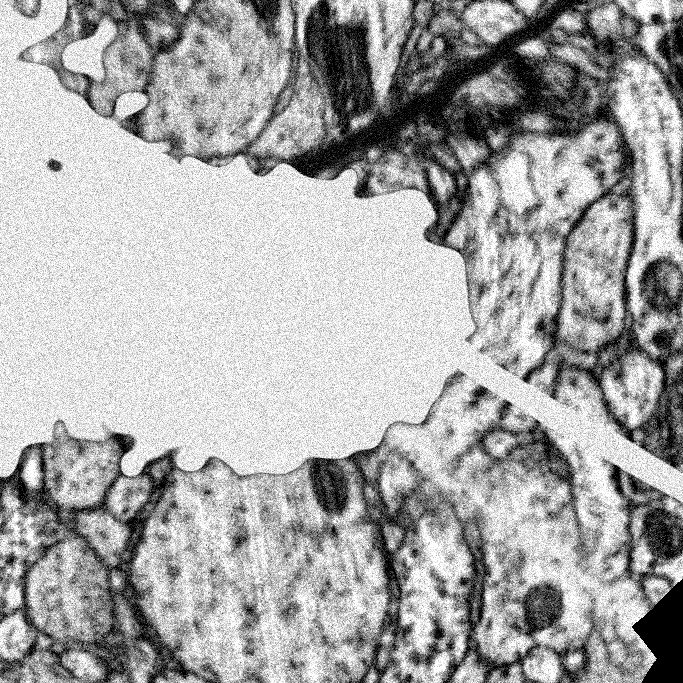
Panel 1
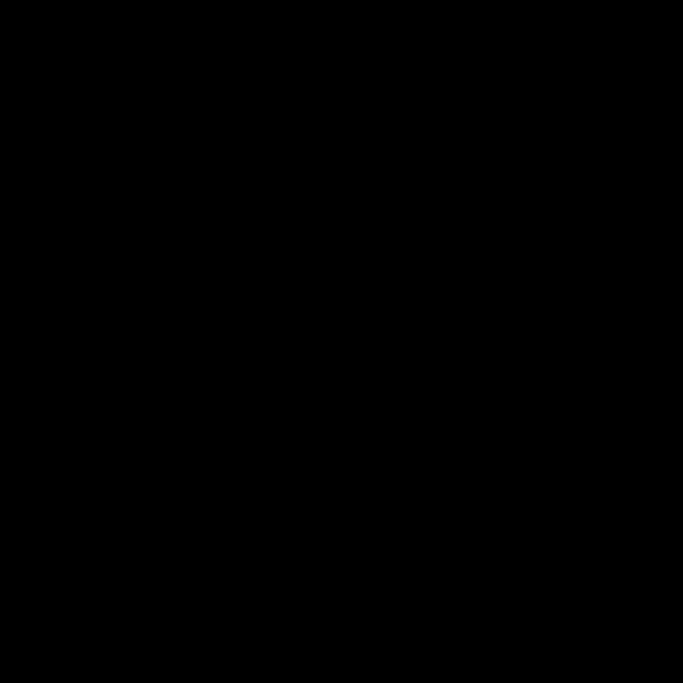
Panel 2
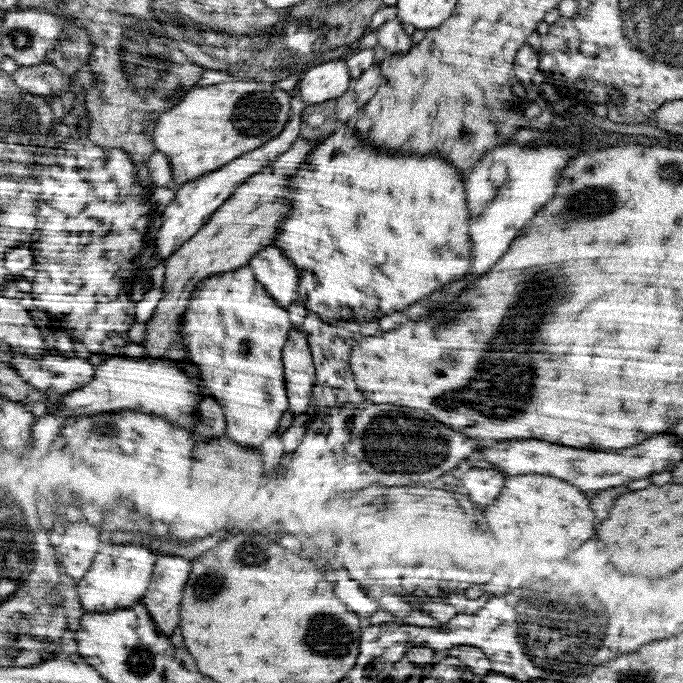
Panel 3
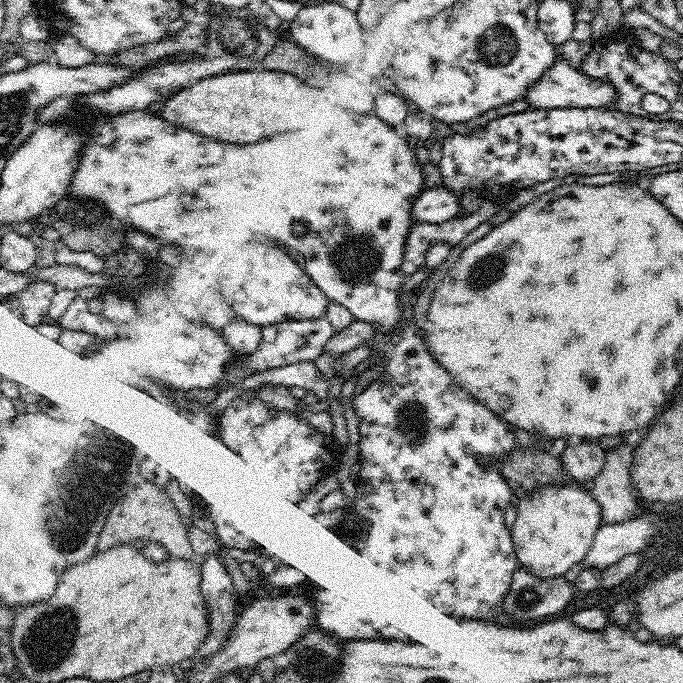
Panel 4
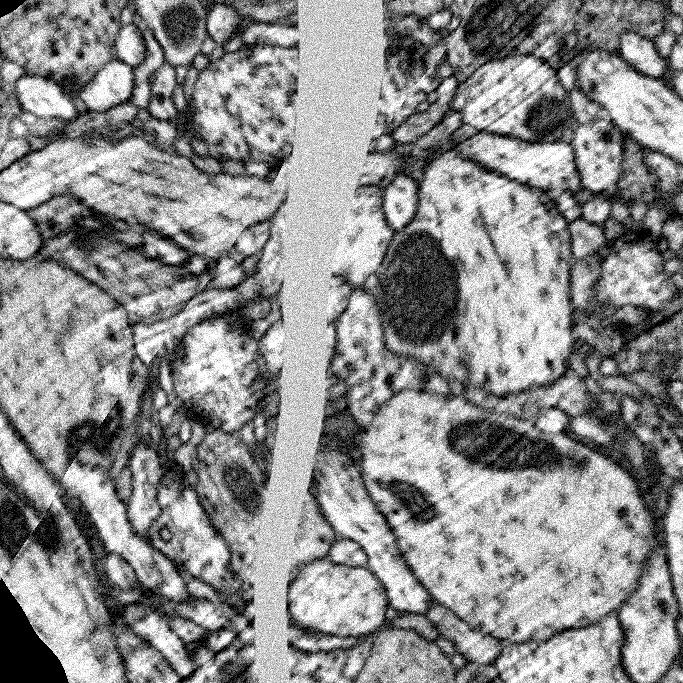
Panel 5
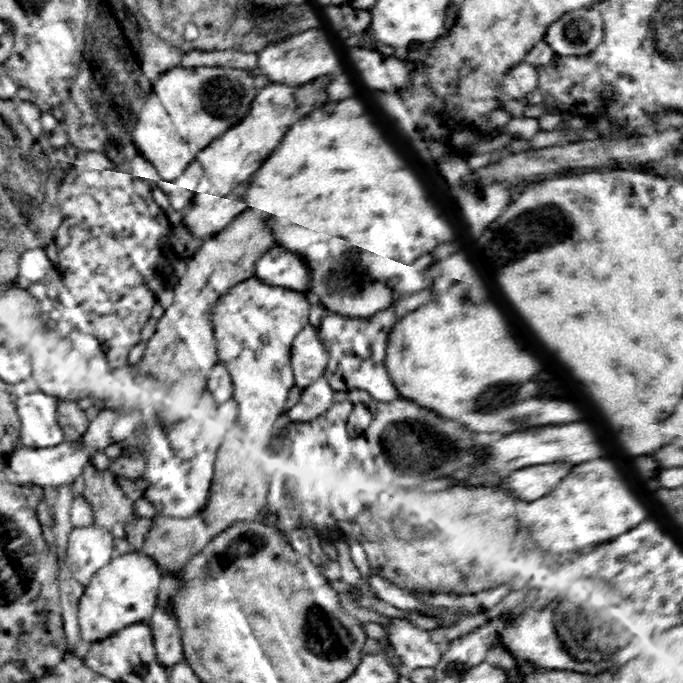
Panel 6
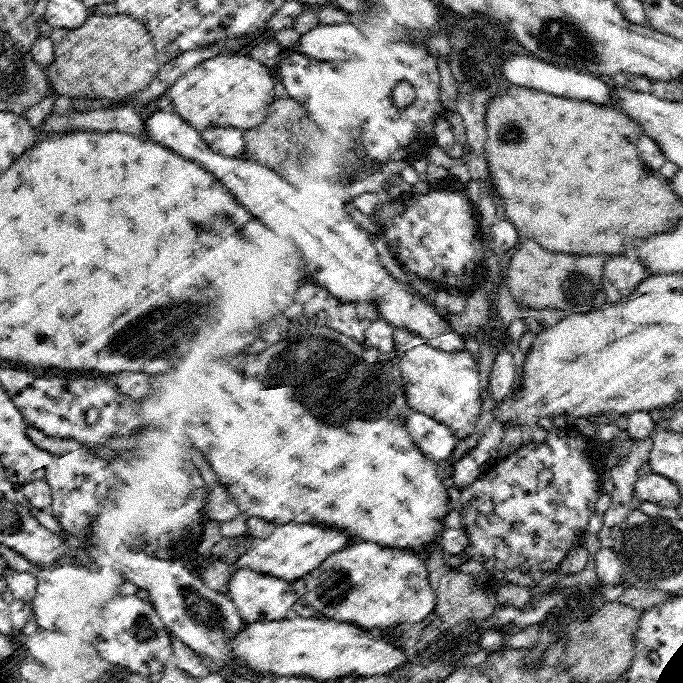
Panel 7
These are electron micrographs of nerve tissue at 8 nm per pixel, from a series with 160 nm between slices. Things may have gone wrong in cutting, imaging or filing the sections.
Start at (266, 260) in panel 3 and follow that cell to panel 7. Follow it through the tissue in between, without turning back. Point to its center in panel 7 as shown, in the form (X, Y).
(432, 437)

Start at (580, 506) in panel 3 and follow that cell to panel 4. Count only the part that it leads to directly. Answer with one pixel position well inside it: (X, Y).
(554, 532)

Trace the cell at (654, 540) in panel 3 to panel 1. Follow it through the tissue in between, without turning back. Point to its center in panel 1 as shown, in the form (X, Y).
(66, 597)

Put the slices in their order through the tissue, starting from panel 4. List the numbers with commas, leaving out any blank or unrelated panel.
4, 1, 7, 5, 6, 3

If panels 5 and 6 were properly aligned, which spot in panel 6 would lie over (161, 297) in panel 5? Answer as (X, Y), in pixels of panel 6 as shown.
(237, 472)

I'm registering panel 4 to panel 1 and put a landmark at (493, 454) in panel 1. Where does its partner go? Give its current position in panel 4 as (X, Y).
(403, 102)

